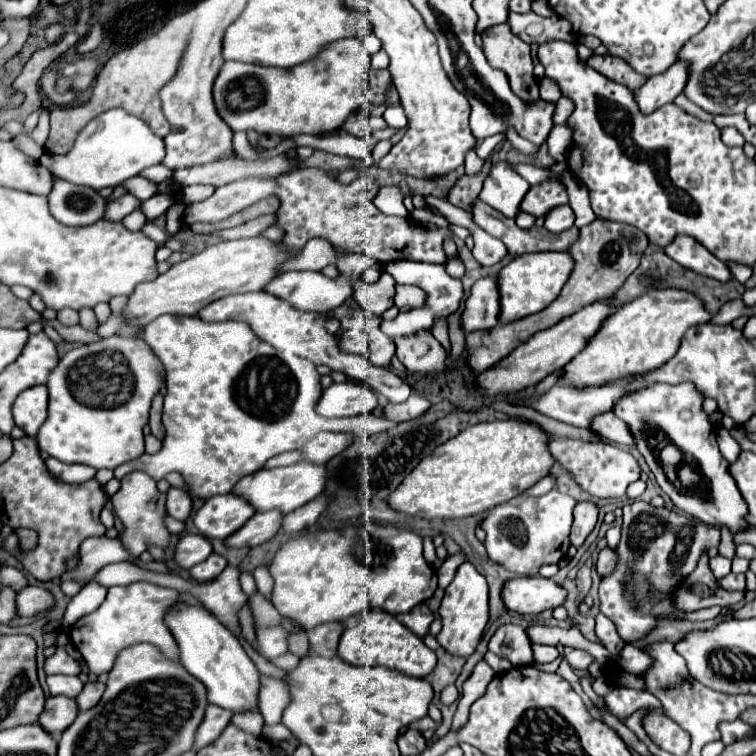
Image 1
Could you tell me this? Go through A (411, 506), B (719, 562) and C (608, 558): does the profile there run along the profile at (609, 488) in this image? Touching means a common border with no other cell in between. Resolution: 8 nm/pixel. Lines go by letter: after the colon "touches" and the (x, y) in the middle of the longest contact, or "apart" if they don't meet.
A: touches (550, 451)
B: apart
C: apart

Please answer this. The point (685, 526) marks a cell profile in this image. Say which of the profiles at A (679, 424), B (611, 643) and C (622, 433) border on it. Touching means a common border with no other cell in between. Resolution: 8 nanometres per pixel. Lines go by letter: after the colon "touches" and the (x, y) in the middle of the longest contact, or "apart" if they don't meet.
A: touches (699, 519)
B: touches (615, 626)
C: apart

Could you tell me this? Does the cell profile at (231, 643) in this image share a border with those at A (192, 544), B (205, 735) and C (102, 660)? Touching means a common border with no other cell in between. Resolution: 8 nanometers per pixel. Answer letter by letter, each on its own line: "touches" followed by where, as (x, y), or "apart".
A: apart
B: touches (221, 707)
C: touches (171, 631)

